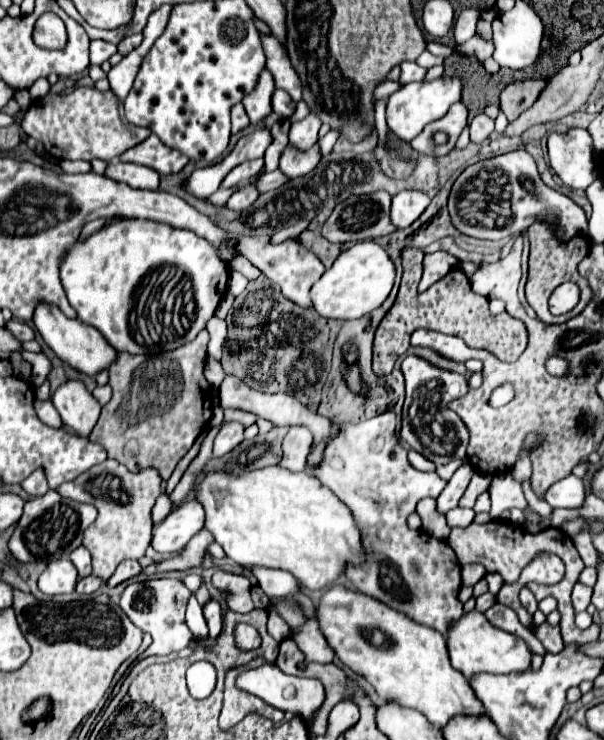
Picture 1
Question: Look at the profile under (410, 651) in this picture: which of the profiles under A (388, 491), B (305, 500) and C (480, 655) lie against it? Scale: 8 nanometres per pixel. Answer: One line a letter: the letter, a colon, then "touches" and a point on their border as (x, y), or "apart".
A: touches (401, 612)
B: touches (329, 586)
C: touches (450, 660)

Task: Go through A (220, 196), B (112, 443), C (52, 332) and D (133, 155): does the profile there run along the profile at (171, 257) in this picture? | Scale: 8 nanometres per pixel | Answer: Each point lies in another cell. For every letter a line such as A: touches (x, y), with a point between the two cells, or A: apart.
A: apart
B: touches (162, 351)
C: touches (99, 332)
D: apart

